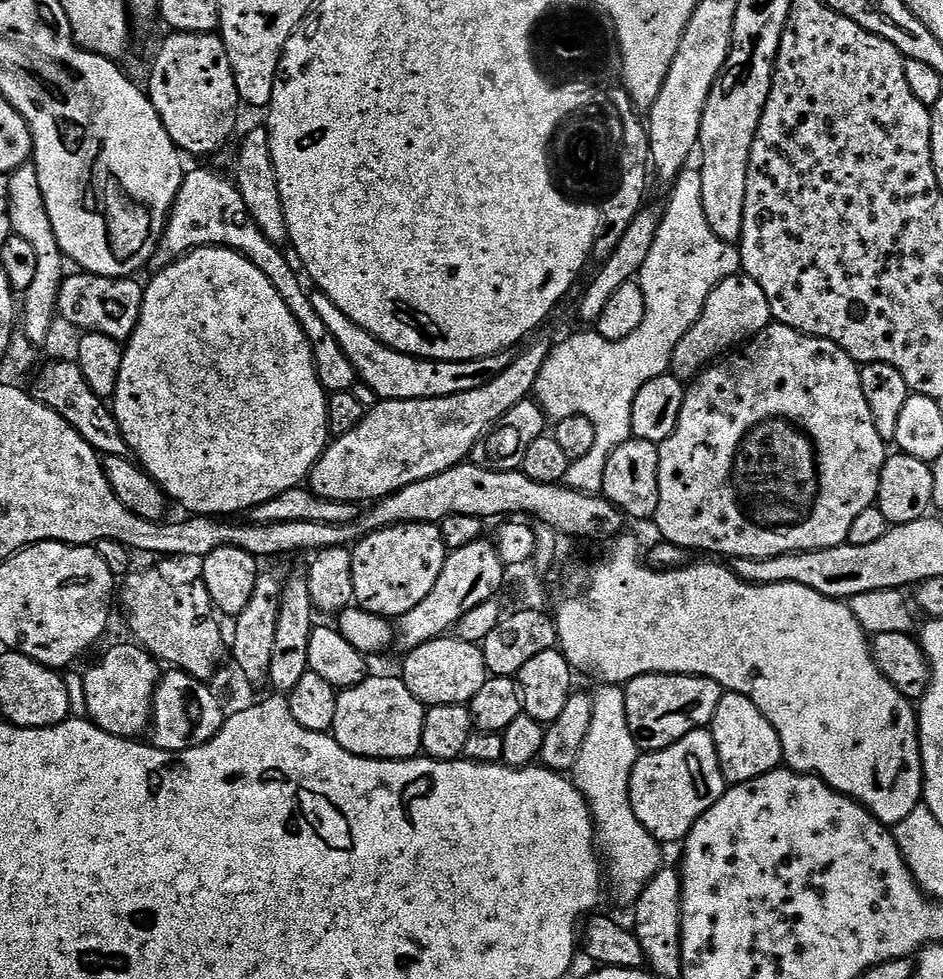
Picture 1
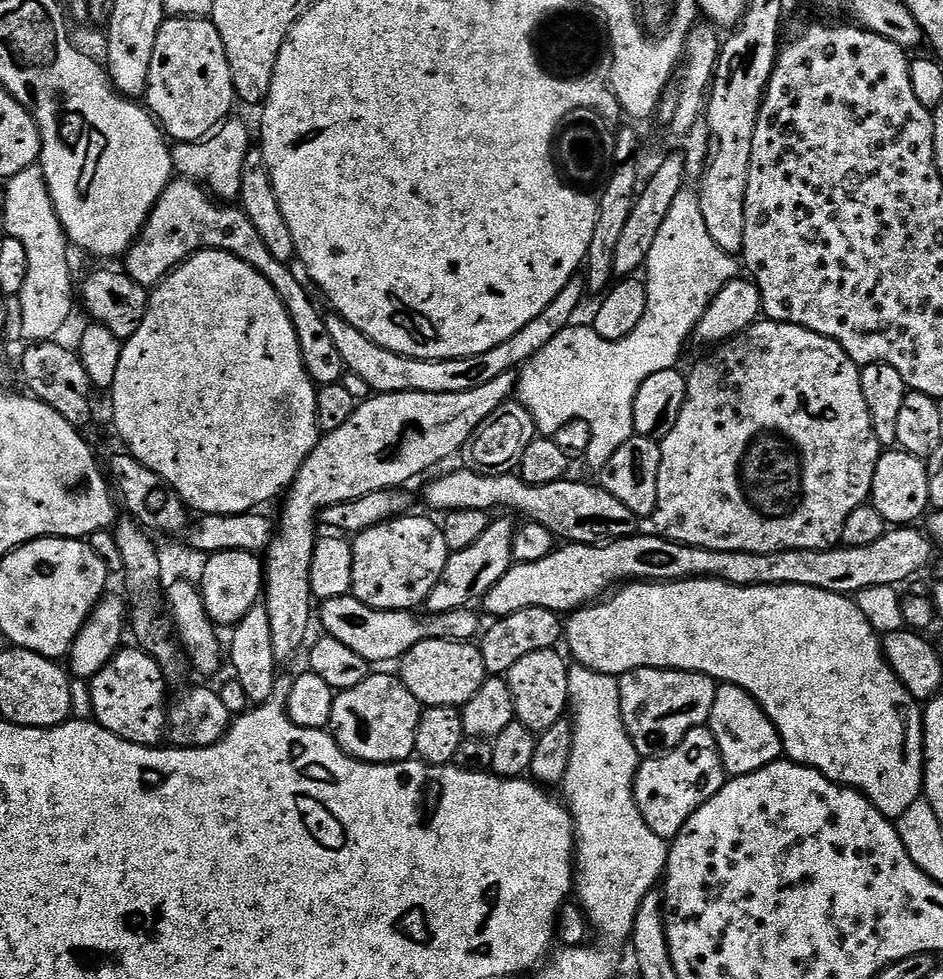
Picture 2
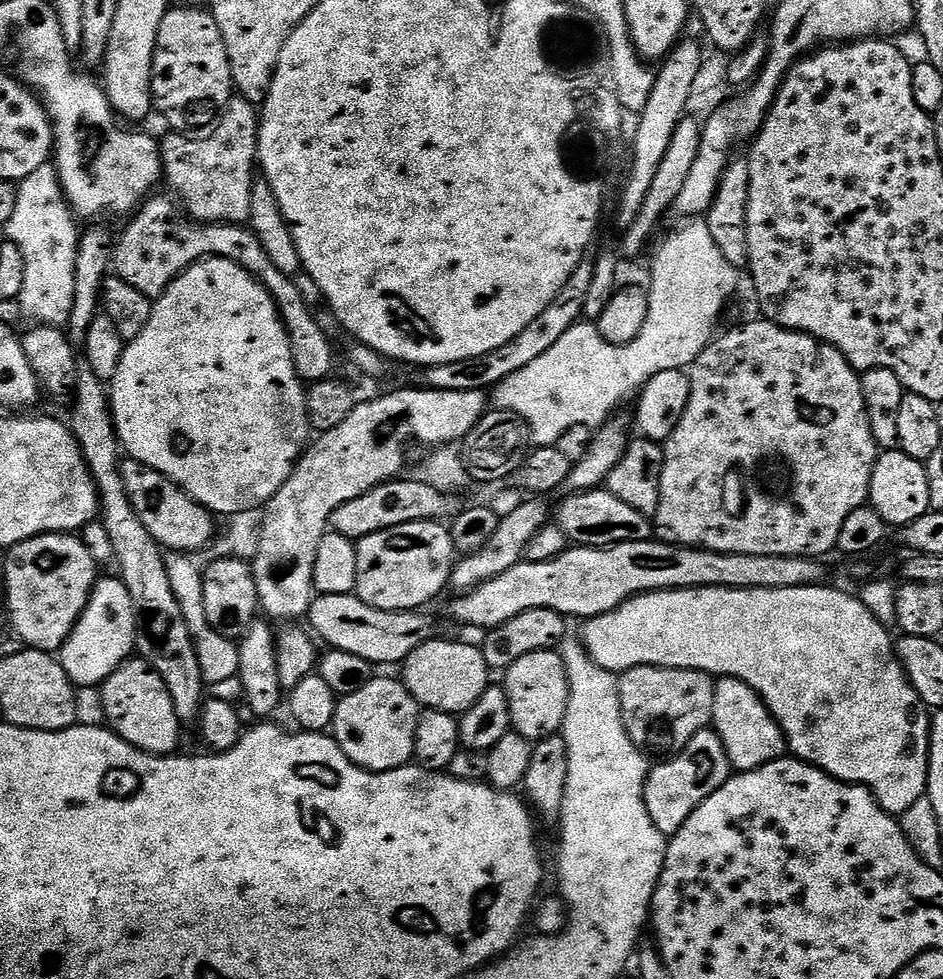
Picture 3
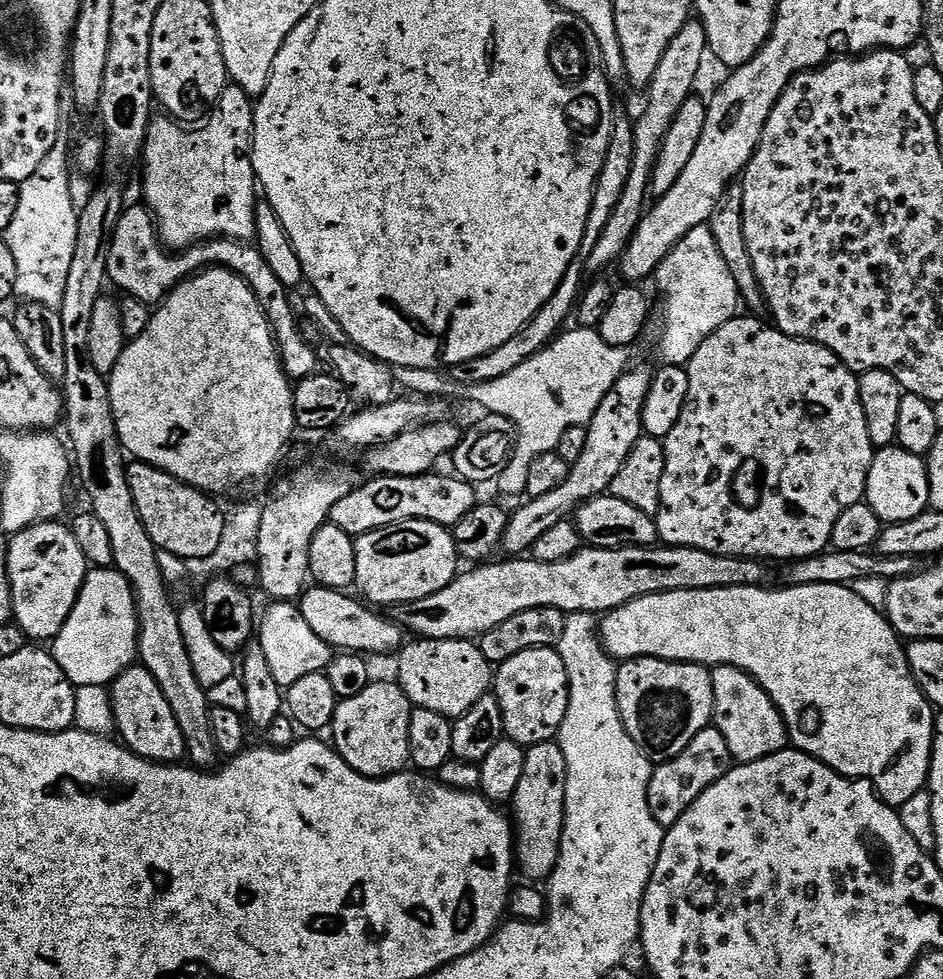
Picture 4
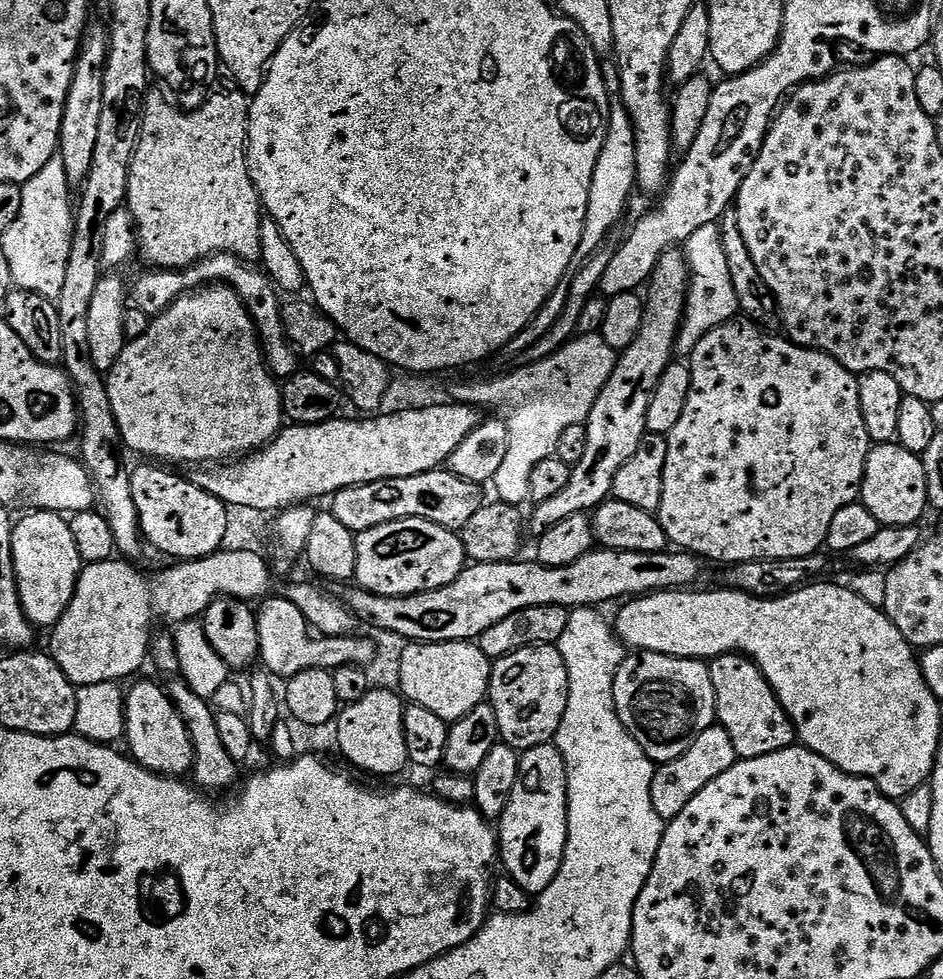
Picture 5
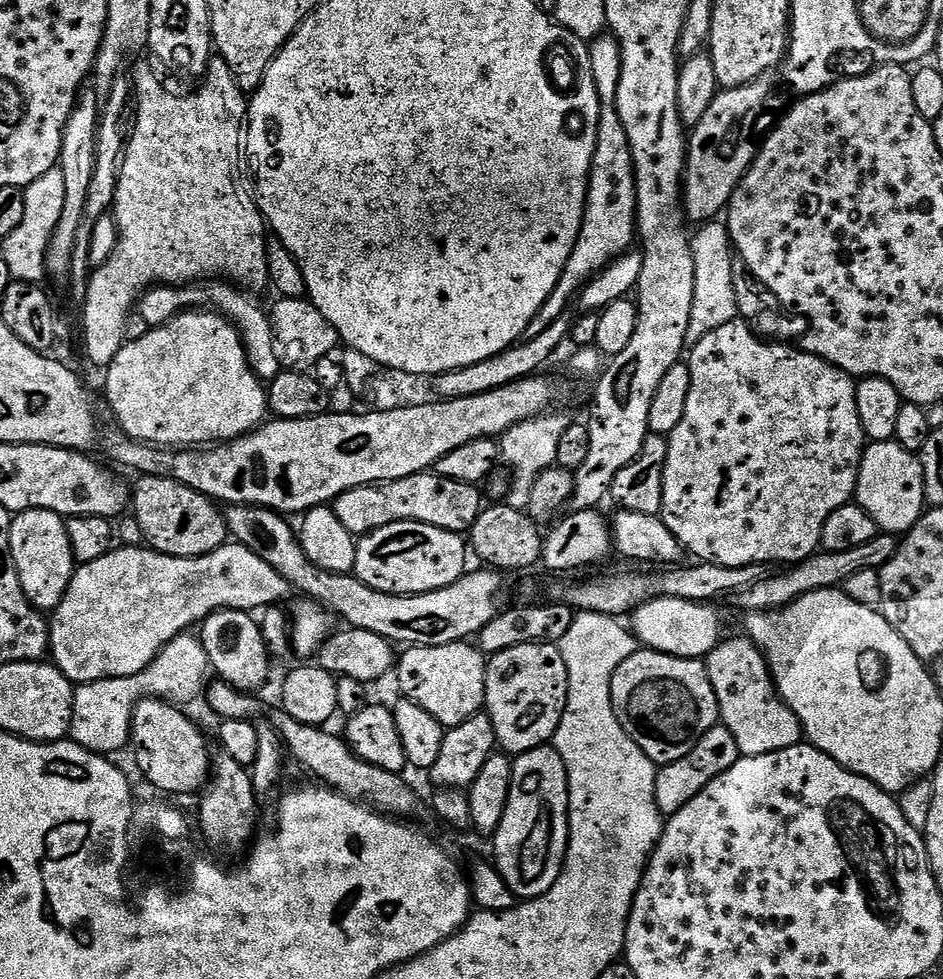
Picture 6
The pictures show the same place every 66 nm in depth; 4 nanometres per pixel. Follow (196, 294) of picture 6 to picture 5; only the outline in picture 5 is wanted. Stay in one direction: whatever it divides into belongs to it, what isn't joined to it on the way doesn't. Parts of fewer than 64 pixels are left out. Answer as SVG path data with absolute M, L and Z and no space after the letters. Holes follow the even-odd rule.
M217 252L183 270L144 271L148 272L140 276L140 300L138 300L142 314L150 318L161 316L179 296L199 289L201 286L227 284L244 299L244 304L248 307L248 313L256 327L256 335L260 337L260 346L264 350L264 362L268 365L268 371L277 378L296 375L298 355L289 344L287 334L284 332L281 293L259 267L250 266L249 261L231 256L229 252Z

